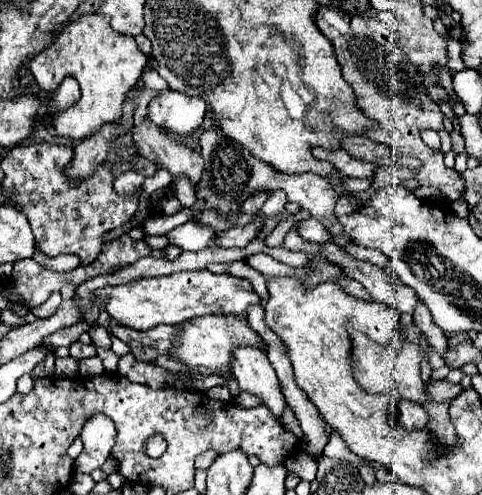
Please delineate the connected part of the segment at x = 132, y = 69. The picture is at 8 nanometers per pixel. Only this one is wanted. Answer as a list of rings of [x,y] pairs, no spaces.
[[[96,12],[84,14],[78,20],[62,26],[62,30],[54,34],[52,44],[28,62],[28,68],[44,92],[52,92],[64,76],[74,76],[80,82],[82,98],[74,108],[56,112],[52,126],[62,138],[82,140],[84,136],[92,134],[92,130],[98,130],[102,124],[114,122],[122,116],[124,94],[132,84],[138,82],[146,62],[148,58],[138,50],[134,38],[128,34],[116,34],[108,18]]]

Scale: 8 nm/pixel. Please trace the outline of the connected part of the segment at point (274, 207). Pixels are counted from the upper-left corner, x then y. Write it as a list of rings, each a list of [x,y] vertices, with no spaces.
[[[274,190],[274,192],[268,196],[268,200],[264,202],[262,212],[264,212],[264,216],[274,216],[274,214],[282,212],[284,204],[286,204],[286,196],[284,196],[284,192],[282,192],[282,190]]]

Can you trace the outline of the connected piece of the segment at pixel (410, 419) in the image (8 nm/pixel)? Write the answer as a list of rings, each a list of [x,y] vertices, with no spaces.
[[[402,400],[396,410],[396,420],[406,430],[416,430],[416,428],[424,428],[428,424],[428,412],[422,410],[420,402]]]

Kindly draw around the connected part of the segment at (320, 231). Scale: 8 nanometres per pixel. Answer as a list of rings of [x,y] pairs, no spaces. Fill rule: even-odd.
[[[308,218],[308,220],[300,222],[298,232],[300,232],[306,240],[312,240],[312,242],[320,242],[320,244],[332,242],[332,234],[330,234],[318,220],[314,220],[314,218]]]

